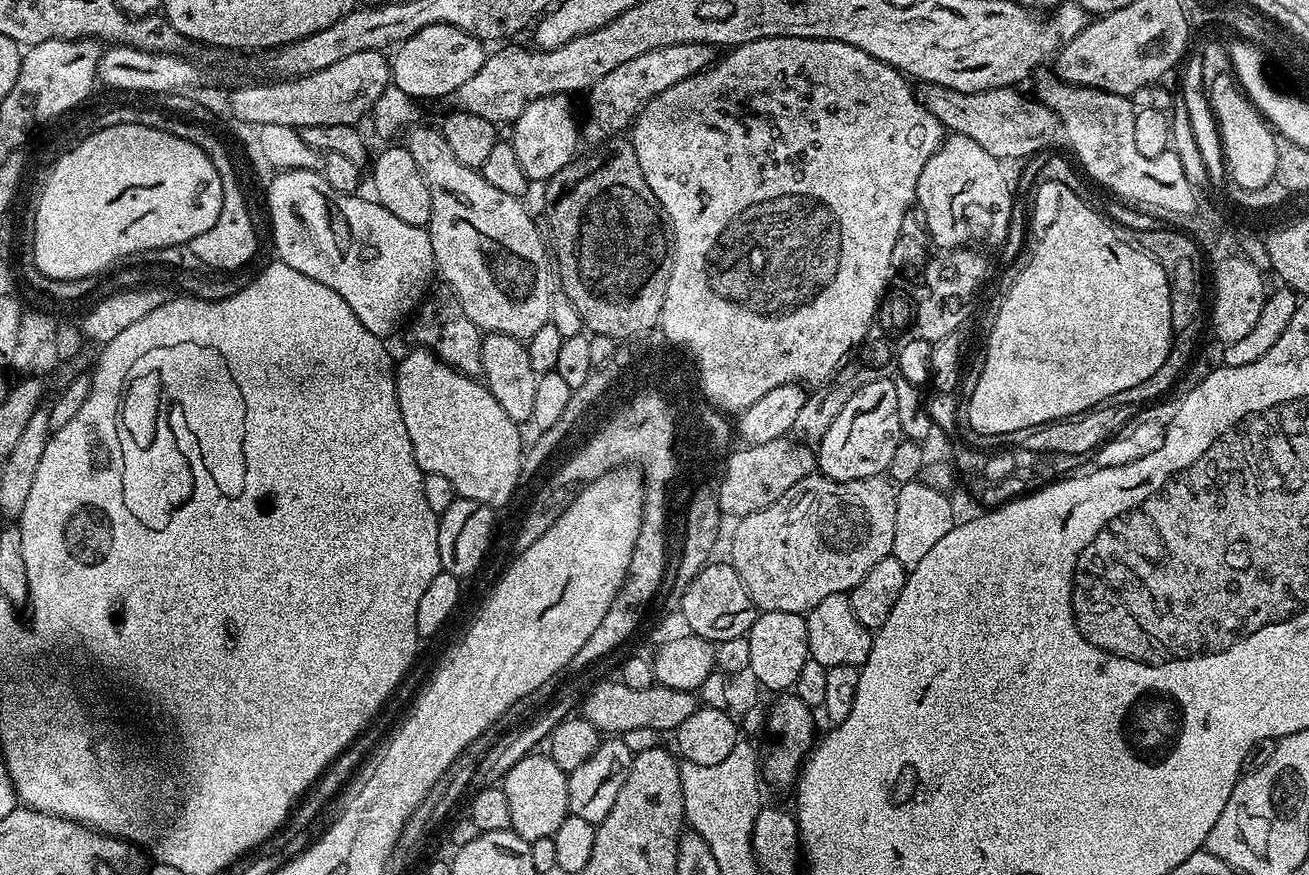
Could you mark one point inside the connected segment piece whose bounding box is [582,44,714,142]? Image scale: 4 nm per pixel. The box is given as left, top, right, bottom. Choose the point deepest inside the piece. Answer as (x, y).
(614, 101)

